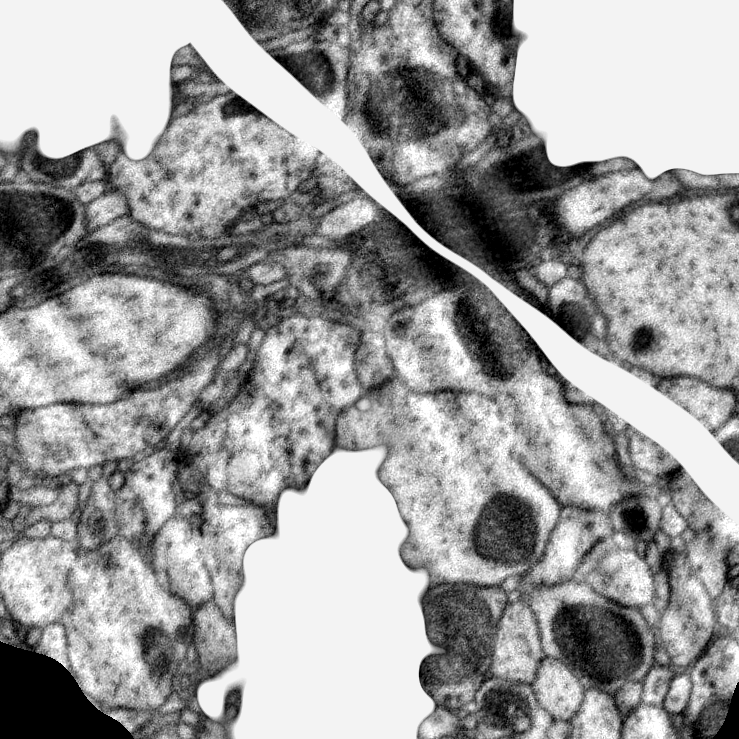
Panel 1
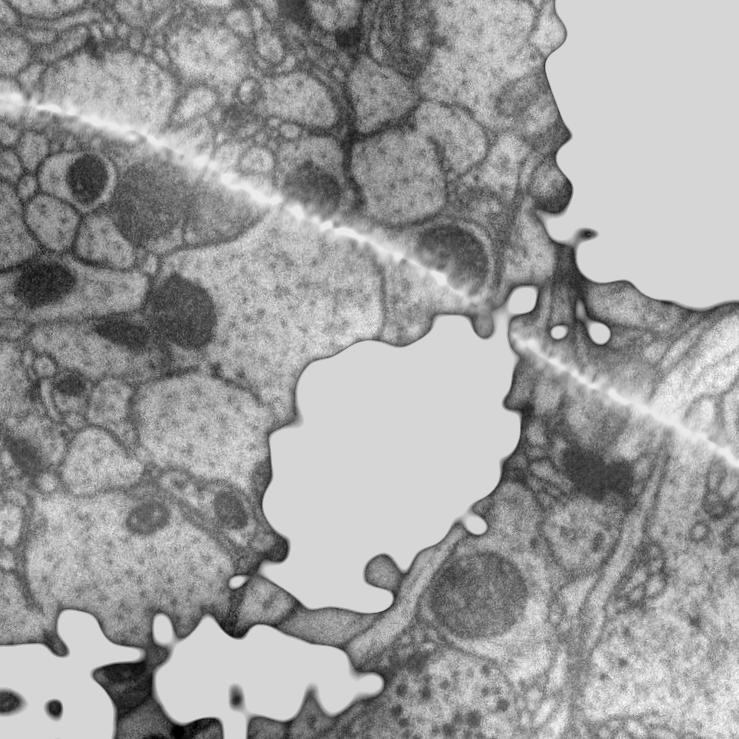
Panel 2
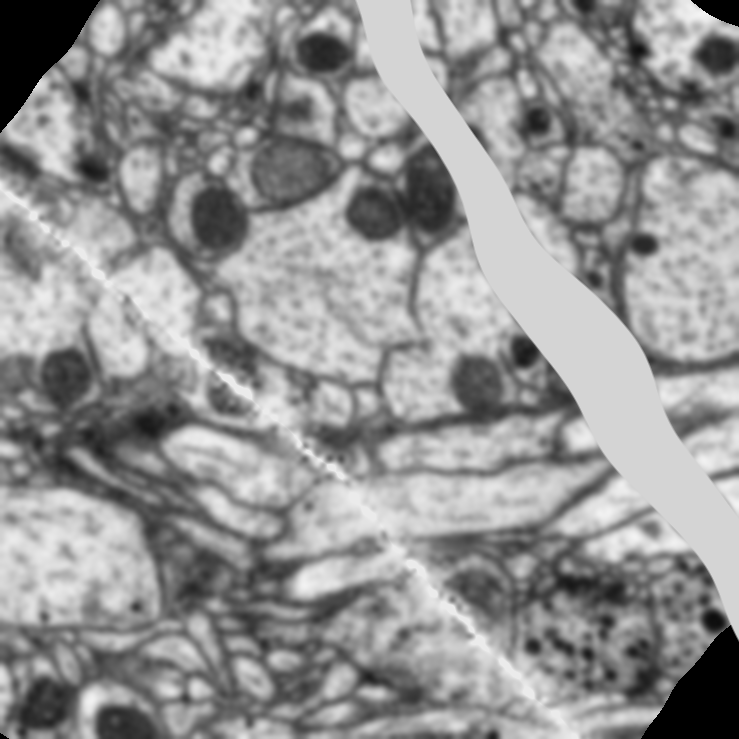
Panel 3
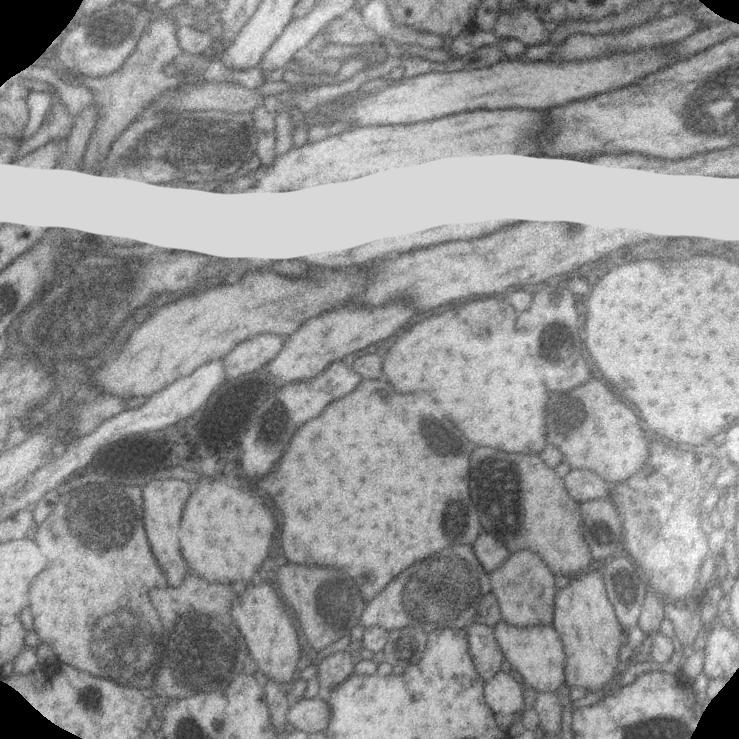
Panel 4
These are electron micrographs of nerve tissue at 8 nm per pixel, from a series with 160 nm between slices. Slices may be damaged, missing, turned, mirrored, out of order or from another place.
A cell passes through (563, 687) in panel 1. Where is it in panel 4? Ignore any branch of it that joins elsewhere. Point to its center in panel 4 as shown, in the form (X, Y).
(536, 654)

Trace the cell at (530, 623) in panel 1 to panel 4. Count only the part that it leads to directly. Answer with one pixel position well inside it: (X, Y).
(524, 586)

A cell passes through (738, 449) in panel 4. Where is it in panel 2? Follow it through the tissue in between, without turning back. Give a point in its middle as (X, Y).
(7, 529)

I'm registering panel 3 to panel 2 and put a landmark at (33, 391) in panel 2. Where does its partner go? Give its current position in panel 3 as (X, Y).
(570, 94)

